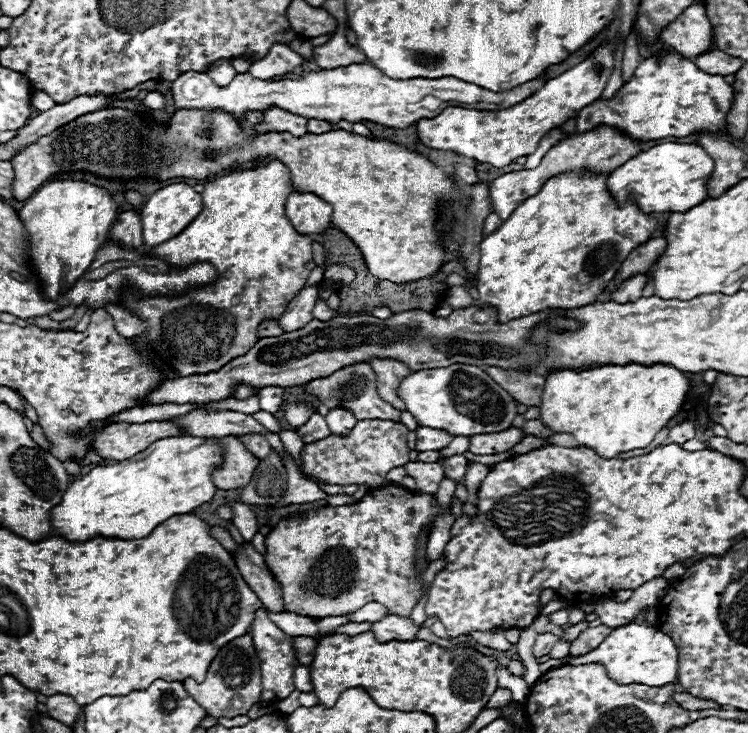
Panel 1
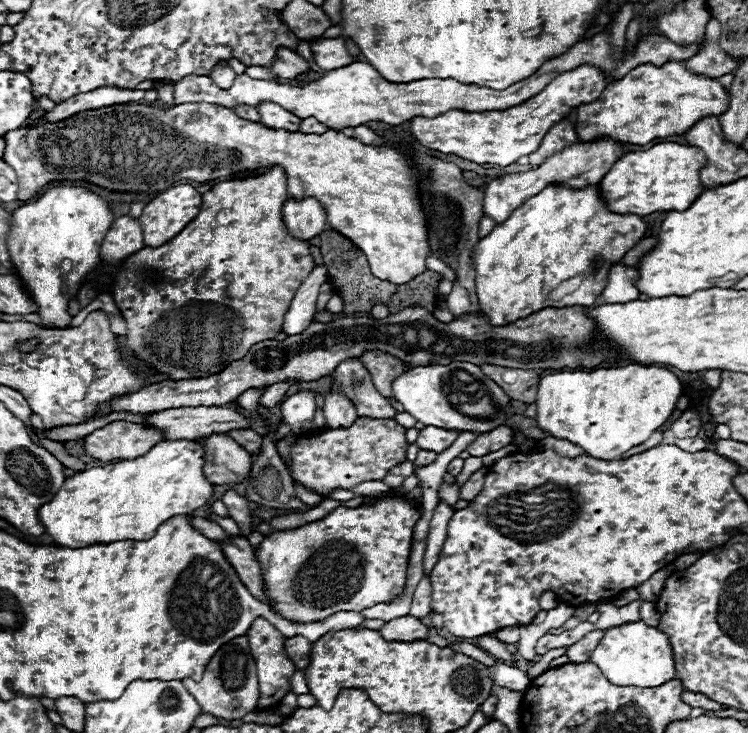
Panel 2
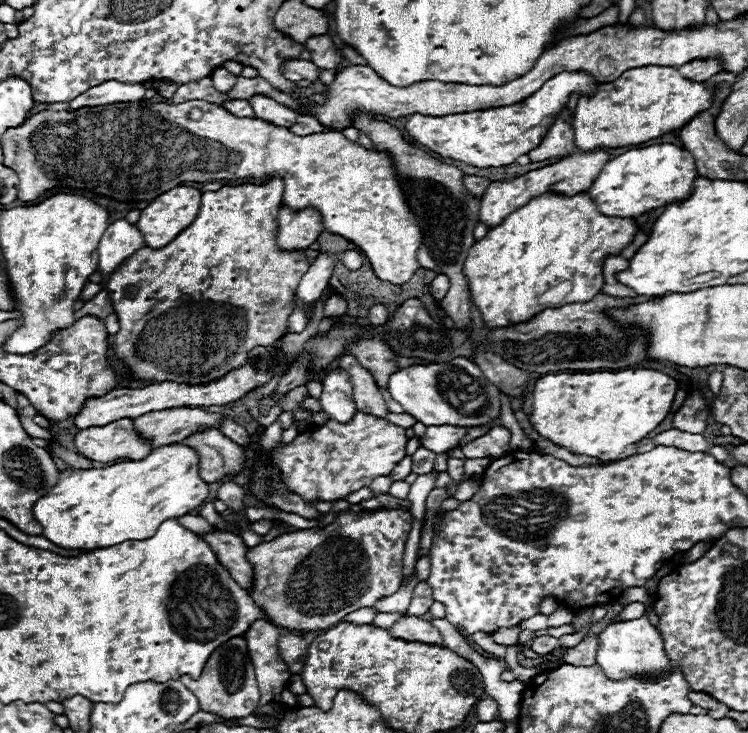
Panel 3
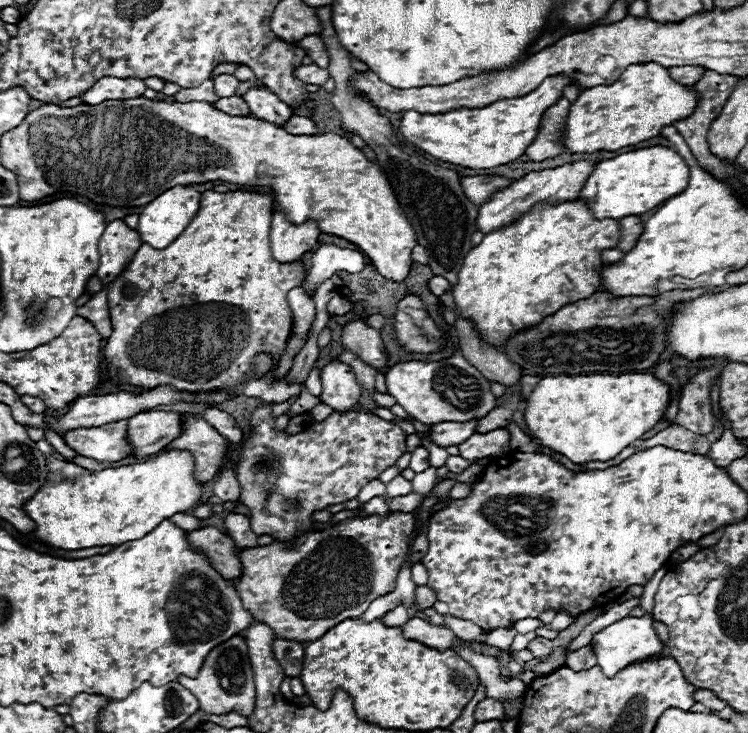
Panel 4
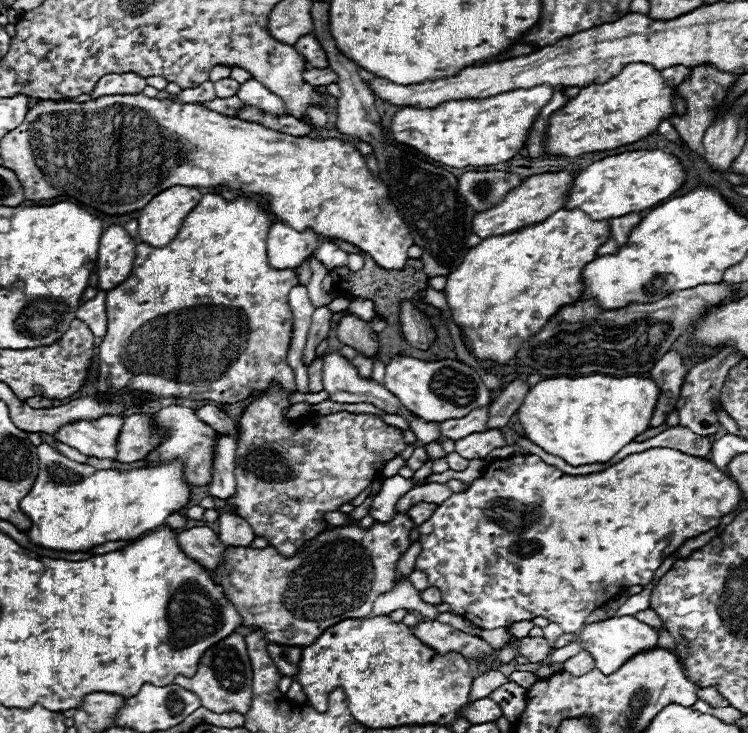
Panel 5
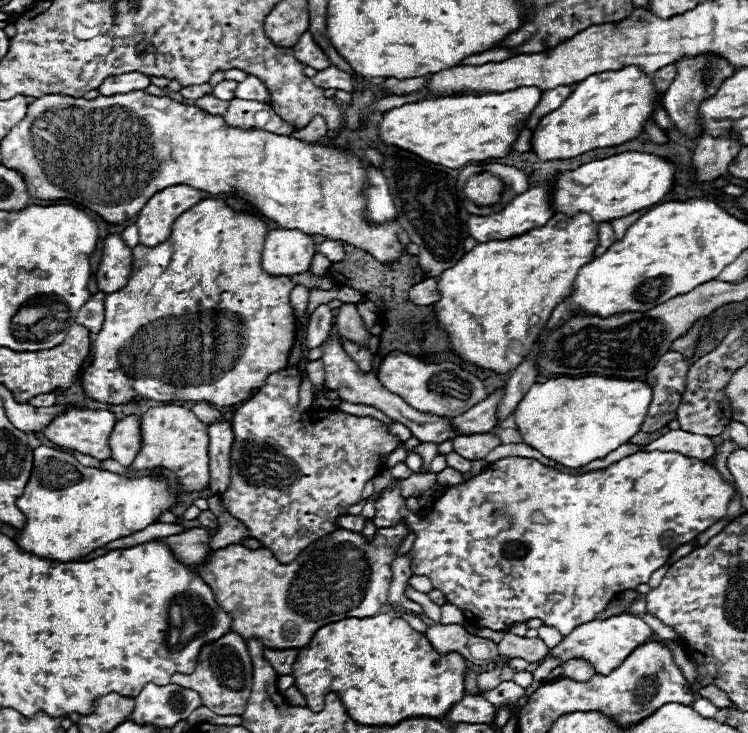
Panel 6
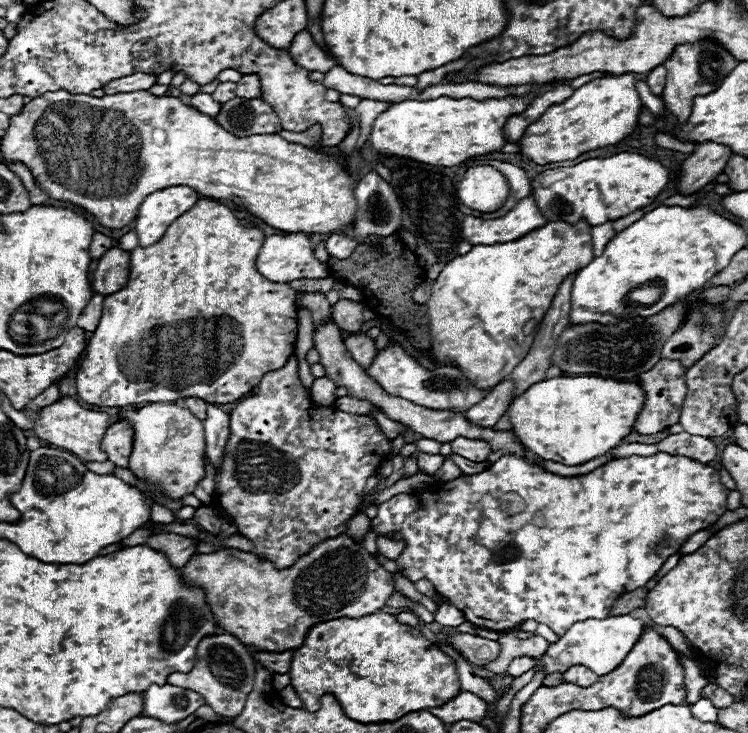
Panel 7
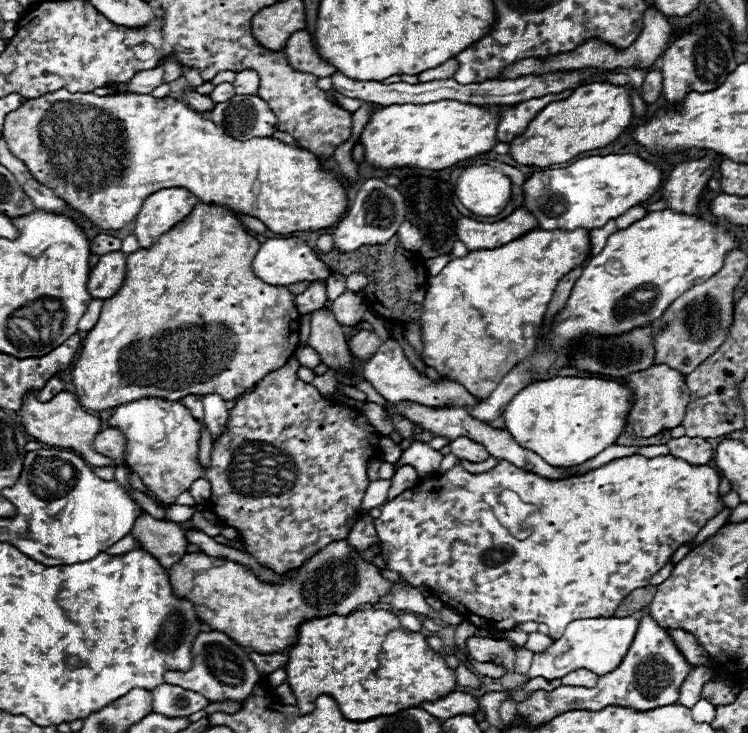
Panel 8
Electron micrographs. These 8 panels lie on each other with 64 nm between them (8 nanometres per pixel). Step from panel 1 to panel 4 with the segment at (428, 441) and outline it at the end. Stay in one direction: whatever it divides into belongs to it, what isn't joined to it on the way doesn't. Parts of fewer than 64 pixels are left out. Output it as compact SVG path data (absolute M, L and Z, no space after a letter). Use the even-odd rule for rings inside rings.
M474 418L474 422L440 422L438 426L432 426L434 432L430 440L436 442L438 446L452 446L452 444L456 446L476 432L478 422L480 422L478 418Z

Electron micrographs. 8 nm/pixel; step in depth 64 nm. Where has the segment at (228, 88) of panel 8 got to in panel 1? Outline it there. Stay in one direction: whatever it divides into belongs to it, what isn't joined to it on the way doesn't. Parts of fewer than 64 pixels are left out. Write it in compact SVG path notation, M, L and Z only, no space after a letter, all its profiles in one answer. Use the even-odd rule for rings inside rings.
M218 60L218 62L214 62L214 64L210 66L208 76L210 76L218 86L228 86L228 84L234 80L236 70L232 68L230 60Z

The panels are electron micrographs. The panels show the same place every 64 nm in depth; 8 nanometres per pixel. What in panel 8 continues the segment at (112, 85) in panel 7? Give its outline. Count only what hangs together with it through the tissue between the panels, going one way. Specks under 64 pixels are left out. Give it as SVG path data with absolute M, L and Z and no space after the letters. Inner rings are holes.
M158 66L154 70L144 70L144 72L138 72L130 82L126 84L116 84L116 90L122 90L124 86L128 86L132 92L138 92L138 94L150 94L156 86L164 84L164 66Z

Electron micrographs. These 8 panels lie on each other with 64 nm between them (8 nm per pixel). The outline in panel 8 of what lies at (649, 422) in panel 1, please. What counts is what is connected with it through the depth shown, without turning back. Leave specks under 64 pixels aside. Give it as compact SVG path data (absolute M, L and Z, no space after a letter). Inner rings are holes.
M556 376L550 380L538 380L522 388L506 406L502 412L506 430L512 434L512 438L526 450L538 454L542 460L546 460L550 466L566 468L566 466L578 466L586 460L594 458L608 446L616 442L620 436L626 418L630 410L630 392L612 380L602 378L574 378L574 376Z

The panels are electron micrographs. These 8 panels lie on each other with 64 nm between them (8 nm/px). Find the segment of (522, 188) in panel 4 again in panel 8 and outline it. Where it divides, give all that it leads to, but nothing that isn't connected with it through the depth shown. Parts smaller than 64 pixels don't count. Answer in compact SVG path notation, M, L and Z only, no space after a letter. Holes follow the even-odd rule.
M518 208L508 218L494 224L478 222L472 218L460 218L456 222L456 236L468 250L492 250L512 240L518 240L536 226L536 218L526 208Z

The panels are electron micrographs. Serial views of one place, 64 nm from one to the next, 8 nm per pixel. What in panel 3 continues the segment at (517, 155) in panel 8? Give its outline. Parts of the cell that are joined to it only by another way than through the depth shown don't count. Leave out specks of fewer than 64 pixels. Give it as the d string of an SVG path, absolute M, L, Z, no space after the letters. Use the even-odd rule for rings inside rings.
M640 66L626 70L618 80L600 84L594 96L582 96L576 104L572 126L578 150L624 148L648 142L656 136L678 132L698 112L710 108L712 90L702 82L690 82L672 66Z

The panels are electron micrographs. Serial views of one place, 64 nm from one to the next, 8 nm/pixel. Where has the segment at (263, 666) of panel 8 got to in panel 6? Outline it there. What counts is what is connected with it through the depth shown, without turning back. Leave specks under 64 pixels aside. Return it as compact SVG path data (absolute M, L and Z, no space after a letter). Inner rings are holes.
M288 648L288 650L264 650L264 658L270 662L270 666L282 676L282 674L290 674L292 672L292 664L296 662L296 648Z

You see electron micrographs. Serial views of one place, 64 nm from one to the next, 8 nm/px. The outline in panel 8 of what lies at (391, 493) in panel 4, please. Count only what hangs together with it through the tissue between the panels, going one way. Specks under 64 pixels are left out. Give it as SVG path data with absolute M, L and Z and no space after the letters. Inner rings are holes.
M634 454L564 480L546 480L506 460L482 474L470 474L462 464L456 464L444 474L422 478L414 488L382 504L382 514L374 520L374 528L382 542L386 568L398 572L414 588L430 588L436 598L464 614L470 624L512 630L520 622L542 622L548 626L550 638L558 640L570 622L578 618L612 618L620 602L634 588L648 586L650 578L668 564L678 546L692 540L724 508L718 486L718 470L692 466L674 456L646 458ZM502 488L514 490L520 500L542 510L540 530L532 532L526 540L510 536L492 508L482 500L484 492Z

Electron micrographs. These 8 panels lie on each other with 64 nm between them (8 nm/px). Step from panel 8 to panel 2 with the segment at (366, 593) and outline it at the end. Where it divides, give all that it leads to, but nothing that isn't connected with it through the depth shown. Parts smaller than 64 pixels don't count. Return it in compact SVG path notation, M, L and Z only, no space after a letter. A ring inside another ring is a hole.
M390 492L388 496L380 496L374 504L364 504L360 508L340 506L320 522L266 536L256 548L256 556L262 564L266 596L274 602L272 610L292 622L322 622L336 612L360 612L372 604L390 602L404 590L412 534L418 518L420 510L414 502Z

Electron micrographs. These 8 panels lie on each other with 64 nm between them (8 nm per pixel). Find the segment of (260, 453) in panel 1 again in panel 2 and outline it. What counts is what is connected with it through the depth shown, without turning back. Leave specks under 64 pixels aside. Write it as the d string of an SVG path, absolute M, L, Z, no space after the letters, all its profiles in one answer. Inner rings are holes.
M230 430L228 432L230 438L234 438L242 448L246 448L252 454L260 452L260 444L262 444L262 436L256 434L254 430Z

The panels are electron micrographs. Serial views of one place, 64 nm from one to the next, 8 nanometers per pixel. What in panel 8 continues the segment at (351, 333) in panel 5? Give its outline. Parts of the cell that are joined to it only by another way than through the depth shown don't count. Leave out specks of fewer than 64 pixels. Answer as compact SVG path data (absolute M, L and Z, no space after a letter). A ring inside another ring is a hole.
M348 288L330 306L332 306L332 312L334 312L336 320L340 324L346 324L346 326L356 326L364 318L364 312L368 310L364 294L362 292L352 292Z

